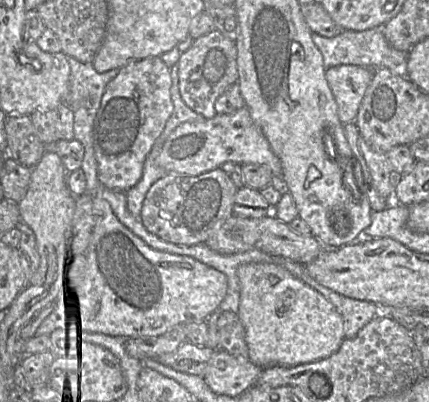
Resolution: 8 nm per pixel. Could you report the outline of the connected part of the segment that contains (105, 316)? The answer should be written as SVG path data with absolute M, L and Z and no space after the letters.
M100 183L93 196L95 228L89 252L90 270L74 301L71 313L74 326L89 333L129 339L156 337L177 326L207 321L226 296L227 277L191 257L162 252L147 245L118 219L111 204L103 198L103 189Z

